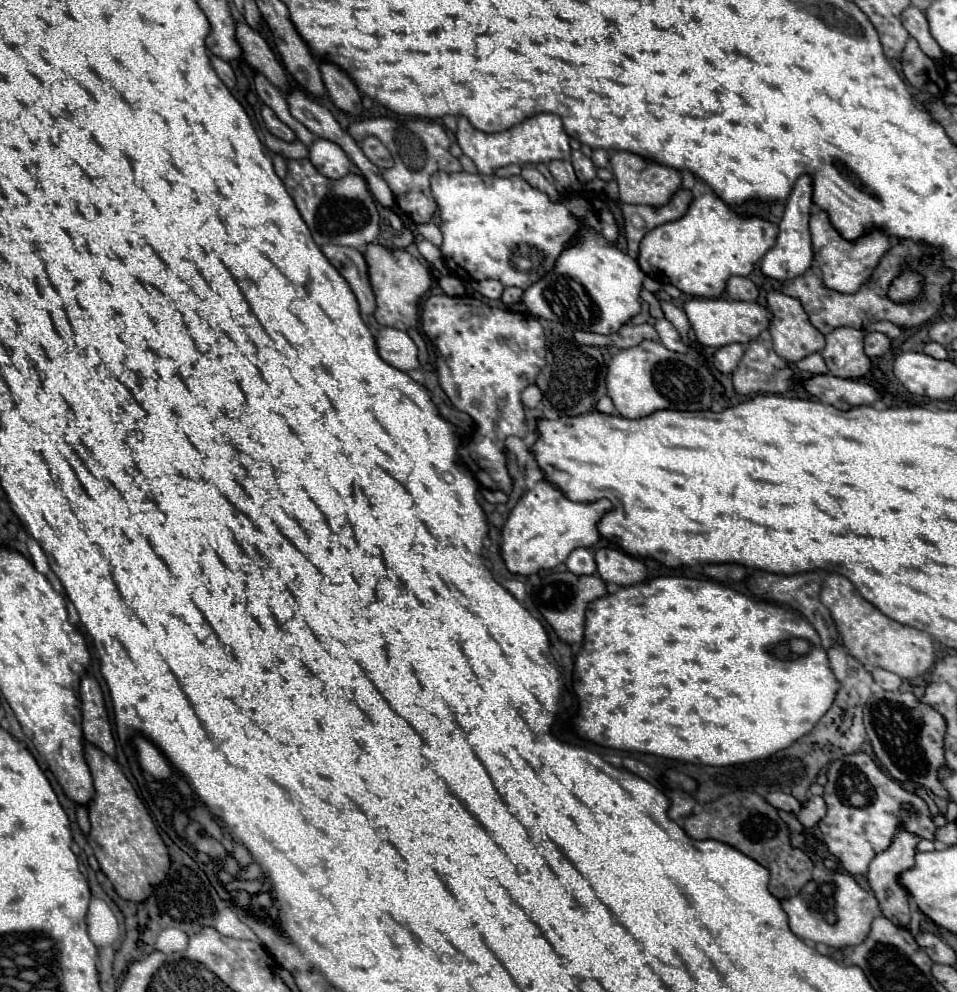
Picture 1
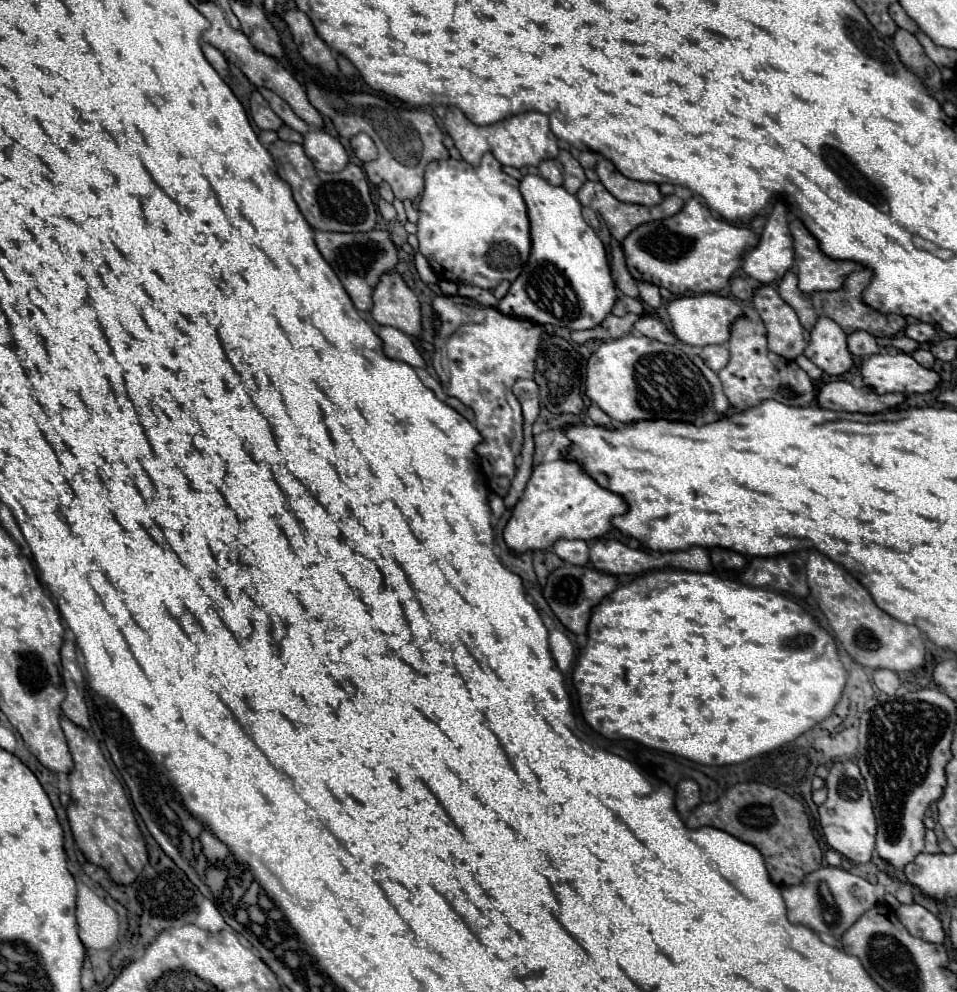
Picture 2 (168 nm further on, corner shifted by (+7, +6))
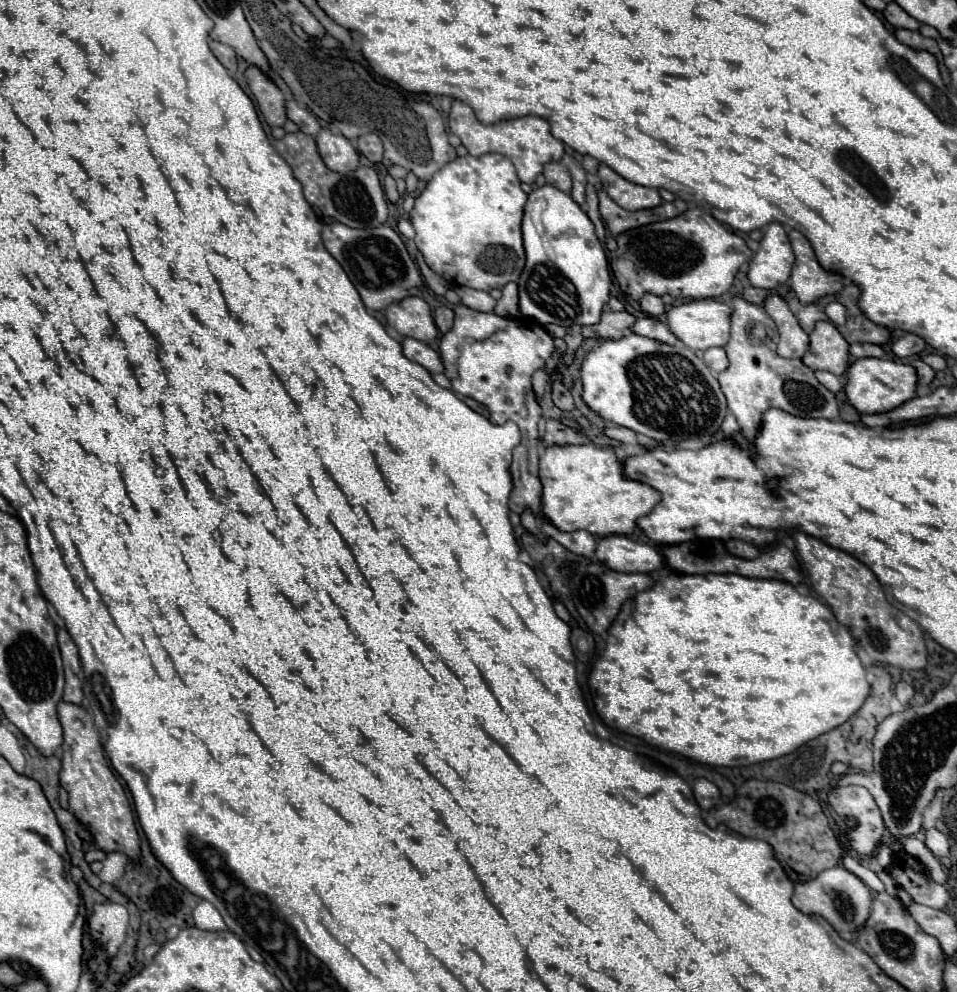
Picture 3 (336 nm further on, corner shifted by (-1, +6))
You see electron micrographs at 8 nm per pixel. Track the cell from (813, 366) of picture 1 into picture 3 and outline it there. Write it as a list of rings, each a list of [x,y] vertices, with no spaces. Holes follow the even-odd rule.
[[[815,371],[815,377],[819,379],[819,383],[823,383],[823,385],[825,385],[829,391],[833,391],[833,393],[837,393],[837,391],[841,389],[841,381],[839,381],[839,377],[833,375],[833,373]]]

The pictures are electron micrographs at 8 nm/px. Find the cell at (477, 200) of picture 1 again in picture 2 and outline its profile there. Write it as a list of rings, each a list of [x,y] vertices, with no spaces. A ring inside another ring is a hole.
[[[485,153],[479,167],[471,167],[465,161],[443,159],[431,161],[425,171],[425,189],[419,205],[417,223],[419,249],[433,269],[439,269],[443,277],[457,277],[459,283],[477,285],[483,289],[495,289],[503,279],[515,281],[531,255],[531,223],[527,215],[525,199],[519,191],[519,181],[509,177],[499,161]]]

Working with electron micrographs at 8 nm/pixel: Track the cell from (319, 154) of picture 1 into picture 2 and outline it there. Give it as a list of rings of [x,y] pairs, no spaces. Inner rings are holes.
[[[311,129],[305,135],[303,149],[319,171],[335,173],[343,171],[343,167],[347,165],[347,151],[335,137],[331,137],[323,129]]]

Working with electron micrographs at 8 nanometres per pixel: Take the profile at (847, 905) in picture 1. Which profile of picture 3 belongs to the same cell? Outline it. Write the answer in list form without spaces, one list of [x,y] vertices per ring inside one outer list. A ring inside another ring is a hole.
[[[833,867],[819,873],[815,879],[797,883],[793,893],[793,905],[803,913],[815,913],[827,919],[837,931],[857,931],[869,917],[871,891],[869,887],[845,867]]]

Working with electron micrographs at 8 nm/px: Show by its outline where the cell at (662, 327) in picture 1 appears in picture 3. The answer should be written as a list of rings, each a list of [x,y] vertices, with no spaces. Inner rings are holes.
[[[641,317],[641,319],[637,319],[629,329],[633,333],[637,333],[637,335],[651,337],[651,339],[667,343],[667,345],[675,345],[675,341],[677,341],[677,337],[667,329],[667,325],[661,323],[659,319],[653,319],[653,317]]]

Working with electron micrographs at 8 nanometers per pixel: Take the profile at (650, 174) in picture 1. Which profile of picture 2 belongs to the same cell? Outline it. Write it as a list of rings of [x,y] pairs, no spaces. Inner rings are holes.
[[[601,157],[599,163],[597,163],[597,175],[599,175],[599,181],[607,187],[607,191],[617,197],[619,201],[625,201],[625,203],[639,203],[639,205],[659,205],[663,201],[663,195],[659,191],[659,185],[657,183],[643,183],[643,181],[633,181],[633,179],[627,179],[625,175],[621,175],[615,165]]]

